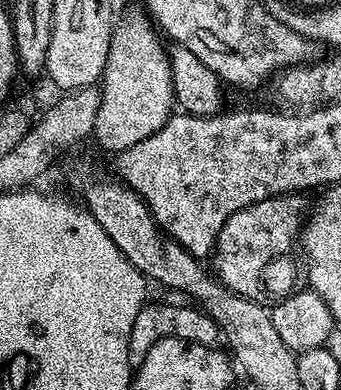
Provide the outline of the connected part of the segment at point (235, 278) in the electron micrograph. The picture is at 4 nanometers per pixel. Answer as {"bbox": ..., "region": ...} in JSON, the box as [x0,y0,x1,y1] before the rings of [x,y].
{"bbox":[210,194,302,305],"region":[[[299,194],[276,195],[273,199],[258,201],[246,205],[246,209],[238,209],[226,221],[216,238],[215,248],[210,256],[211,270],[214,272],[220,284],[230,289],[234,294],[246,297],[255,303],[275,305],[295,295],[298,291],[296,282],[301,282],[302,267],[296,264],[298,259],[298,240],[302,235],[302,215],[300,219]]]}

